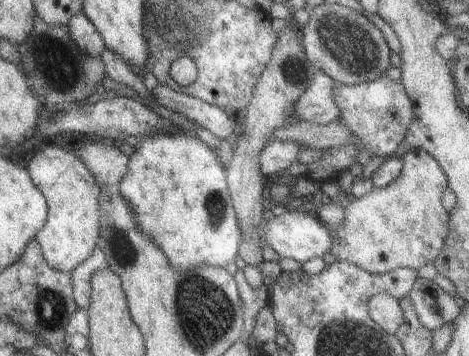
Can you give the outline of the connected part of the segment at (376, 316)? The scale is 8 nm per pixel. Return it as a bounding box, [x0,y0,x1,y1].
[366,294,402,336]

